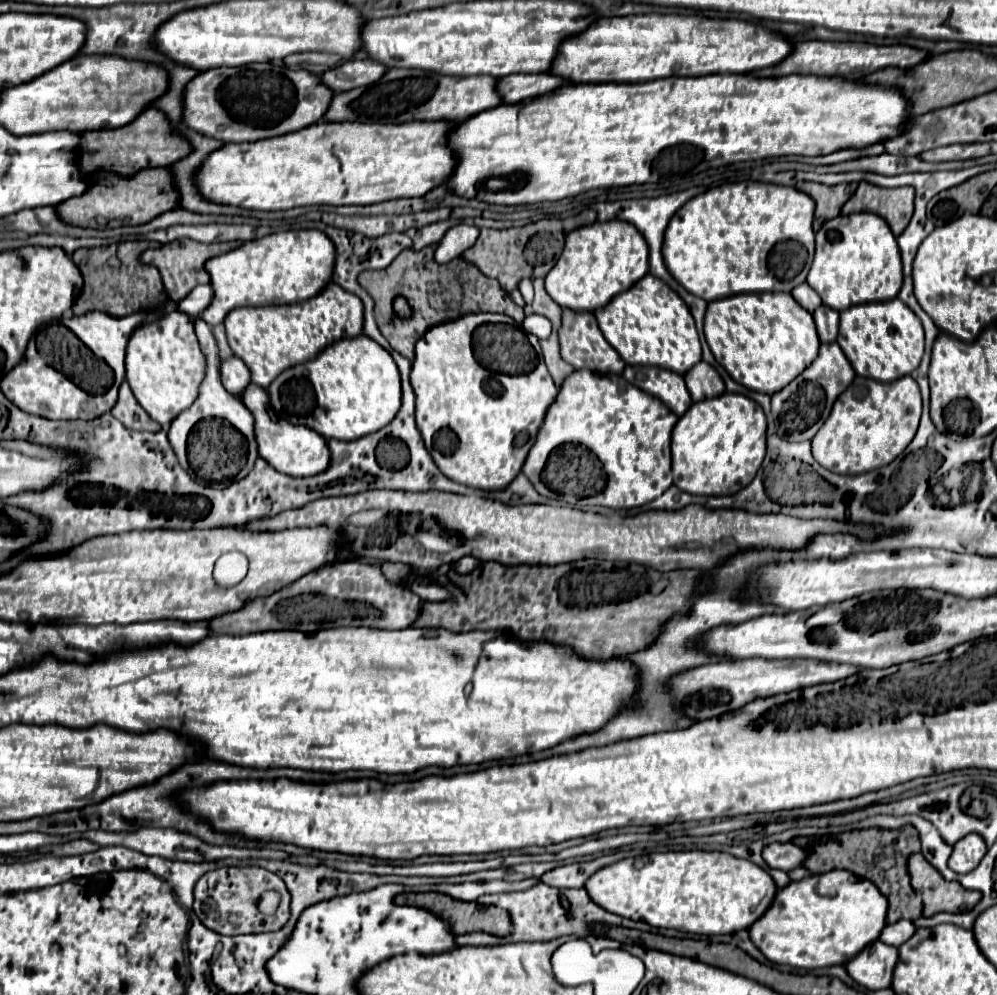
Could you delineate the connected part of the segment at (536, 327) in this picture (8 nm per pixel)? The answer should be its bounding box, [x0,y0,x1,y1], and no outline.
[523,314,553,340]

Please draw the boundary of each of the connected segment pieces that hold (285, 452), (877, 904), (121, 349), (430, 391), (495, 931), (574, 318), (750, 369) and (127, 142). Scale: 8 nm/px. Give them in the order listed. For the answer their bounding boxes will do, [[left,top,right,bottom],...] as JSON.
[[241,386,329,476],[749,870,889,970],[63,312,143,388],[411,314,559,490],[395,892,513,936],[559,310,625,374],[705,292,819,394],[77,106,191,174]]

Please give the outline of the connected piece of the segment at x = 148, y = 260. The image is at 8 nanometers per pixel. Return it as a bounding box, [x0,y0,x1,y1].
[141,238,243,302]

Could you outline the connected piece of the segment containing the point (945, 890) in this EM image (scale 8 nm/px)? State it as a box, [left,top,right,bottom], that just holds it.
[909,854,981,916]

